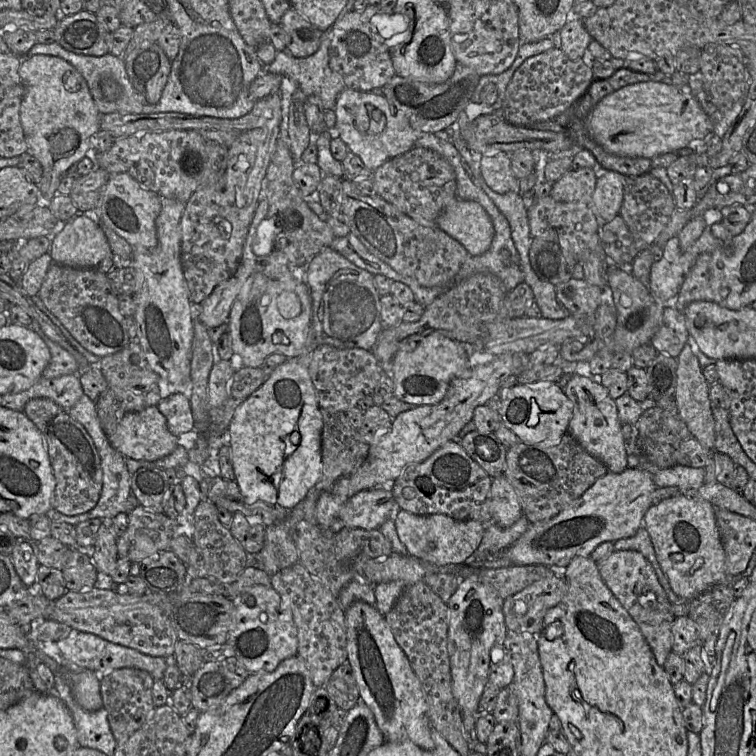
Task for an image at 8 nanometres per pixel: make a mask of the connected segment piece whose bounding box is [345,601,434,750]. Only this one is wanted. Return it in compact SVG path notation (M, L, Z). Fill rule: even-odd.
M353 602L345 610L346 650L360 700L373 712L385 741L409 740L423 750L434 748L428 704L421 683L396 642L386 618L375 606Z

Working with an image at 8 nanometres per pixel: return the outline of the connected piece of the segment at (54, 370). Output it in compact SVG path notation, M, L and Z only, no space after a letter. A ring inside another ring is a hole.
M37 320L32 321L29 326L45 342L50 351L50 361L42 373L42 378L52 379L64 375L78 374L78 363L76 359L60 345L49 339L42 331Z

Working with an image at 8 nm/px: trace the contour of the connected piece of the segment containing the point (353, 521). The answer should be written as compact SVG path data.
M391 485L362 490L344 503L330 529L335 533L345 526L378 529L387 519L395 520L399 510L401 509L393 497Z

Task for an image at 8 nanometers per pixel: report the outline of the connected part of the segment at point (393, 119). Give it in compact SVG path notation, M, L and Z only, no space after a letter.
M345 88L337 97L334 112L336 136L339 136L348 150L359 156L372 171L389 159L408 152L415 146L421 134L424 134L414 129L406 115L390 103L384 95Z

